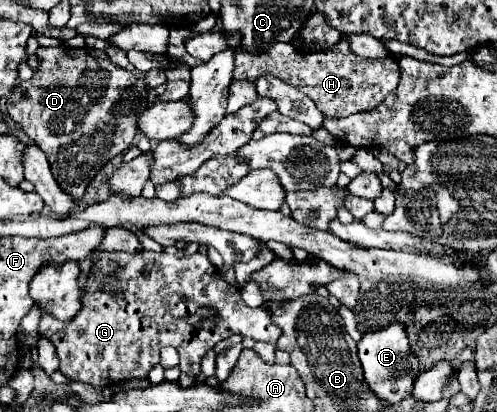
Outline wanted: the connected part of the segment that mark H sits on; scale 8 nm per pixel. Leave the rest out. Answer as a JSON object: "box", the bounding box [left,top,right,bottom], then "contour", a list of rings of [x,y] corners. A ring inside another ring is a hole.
{"box":[233,40,399,118],"contour":[[[341,40],[327,52],[305,52],[297,50],[291,44],[277,44],[273,50],[265,54],[245,54],[245,50],[237,50],[235,54],[237,66],[233,68],[235,80],[255,82],[261,74],[273,74],[275,78],[295,86],[299,92],[307,94],[323,116],[345,118],[355,112],[375,108],[389,92],[393,92],[399,84],[399,66],[395,58],[385,60],[367,60],[353,54],[347,41]]]}

